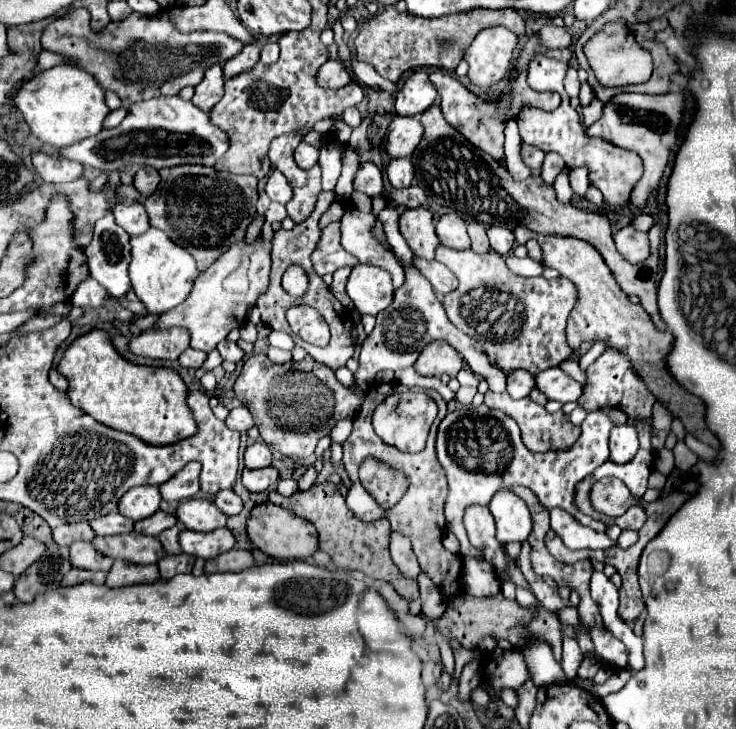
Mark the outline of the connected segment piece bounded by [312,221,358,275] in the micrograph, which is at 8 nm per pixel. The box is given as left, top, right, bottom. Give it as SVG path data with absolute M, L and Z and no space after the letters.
M340 221L328 223L328 227L322 229L322 239L316 251L312 253L312 261L314 261L314 269L318 275L334 273L340 267L358 265L358 259L352 253L344 251L340 243Z

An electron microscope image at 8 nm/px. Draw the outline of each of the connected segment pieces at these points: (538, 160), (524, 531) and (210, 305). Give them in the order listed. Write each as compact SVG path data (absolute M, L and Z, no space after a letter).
M522 143L522 145L520 145L520 155L522 155L522 161L534 171L534 175L540 175L542 161L544 161L544 151Z
M498 491L488 507L496 519L496 537L500 537L500 543L528 541L528 535L532 533L532 517L520 497L510 491Z
M267 221L262 226L262 239L256 239L254 243L238 241L228 247L216 259L208 269L204 269L198 279L194 281L194 289L188 295L188 299L158 317L156 325L158 329L168 329L168 327L184 327L190 333L190 347L200 349L200 351L212 351L218 341L226 339L226 335L234 327L242 327L246 323L248 311L256 305L258 297L266 293L270 285L270 251L272 251L272 225Z

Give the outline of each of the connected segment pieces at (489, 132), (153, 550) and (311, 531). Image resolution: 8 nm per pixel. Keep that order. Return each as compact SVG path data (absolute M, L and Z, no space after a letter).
M518 53L518 59L514 61L514 69L518 71L518 77L512 81L512 93L510 93L508 87L504 89L500 103L498 103L498 101L484 101L484 99L476 97L476 95L474 95L472 91L468 91L454 75L450 75L450 73L446 73L446 71L434 71L434 73L430 73L430 81L436 85L438 95L440 95L440 107L442 107L444 119L446 119L452 127L456 127L470 143L474 143L478 149L486 151L488 155L492 155L492 157L498 159L498 161L504 159L504 123L506 123L508 119L518 119L520 109L524 109L524 107L536 107L536 109L542 109L542 111L552 111L552 109L556 109L556 107L560 105L560 95L558 95L558 93L536 93L536 91L532 91L532 89L528 87L528 83L526 83L526 65L528 65L528 63L526 63L524 59L520 59L520 53Z
M136 531L128 535L112 535L112 537L94 537L92 547L112 559L124 559L138 565L158 563L164 557L164 549L160 541L150 535L136 535Z
M268 501L254 505L246 521L246 533L262 553L276 559L306 559L306 557L312 557L314 551L318 551L316 527L310 521L294 515L292 511L272 505Z

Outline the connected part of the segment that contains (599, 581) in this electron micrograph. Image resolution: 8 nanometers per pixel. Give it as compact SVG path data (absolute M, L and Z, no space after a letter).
M594 571L590 581L590 591L592 591L592 599L600 607L604 625L630 649L628 665L634 671L640 671L644 667L644 655L642 655L644 645L642 645L642 639L638 639L632 633L632 627L618 617L618 589L602 571Z

